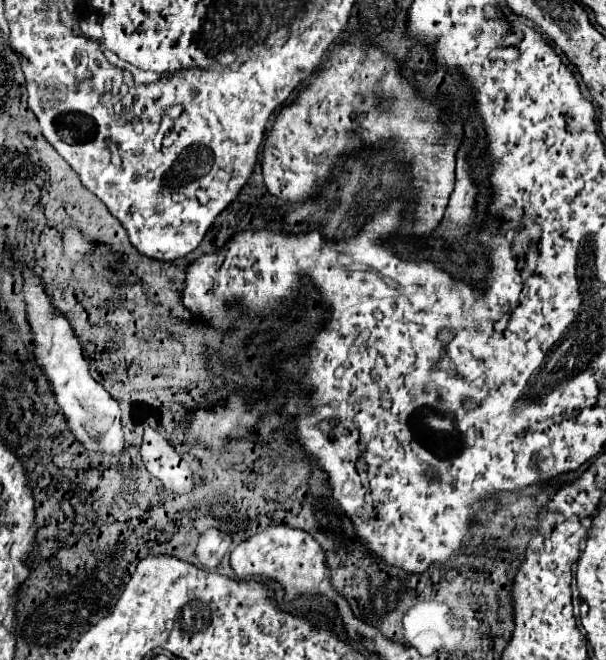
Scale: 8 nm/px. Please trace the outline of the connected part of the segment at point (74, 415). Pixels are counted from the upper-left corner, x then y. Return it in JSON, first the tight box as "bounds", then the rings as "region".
{"bounds":[25,271,125,455],"region":[[[25,271],[25,303],[27,303],[27,319],[33,333],[35,357],[45,373],[45,377],[53,385],[55,399],[63,409],[69,429],[89,451],[105,451],[109,455],[119,455],[125,447],[123,431],[121,431],[121,411],[115,405],[113,397],[89,375],[89,365],[81,355],[81,345],[73,335],[69,321],[55,311],[53,303],[45,293],[45,285],[31,273]]]}

